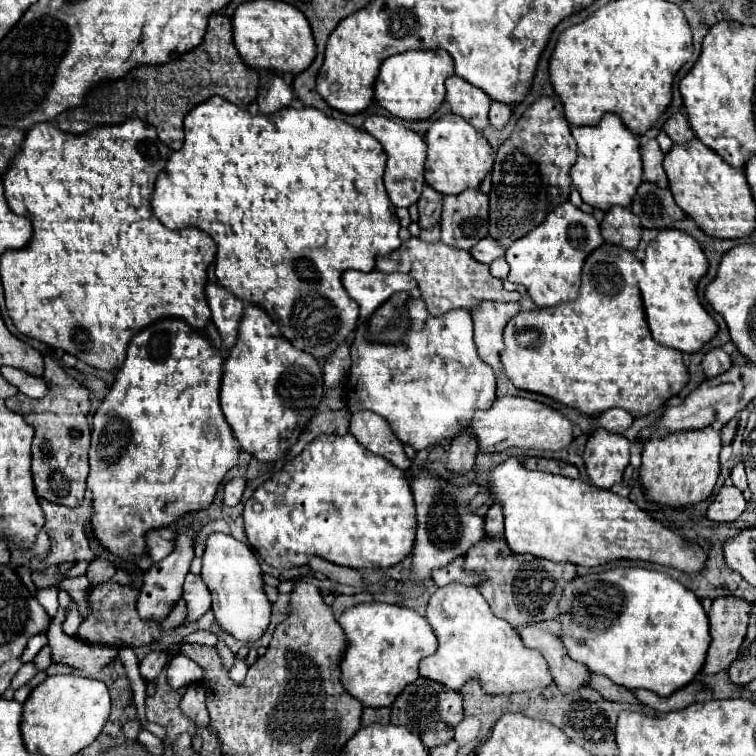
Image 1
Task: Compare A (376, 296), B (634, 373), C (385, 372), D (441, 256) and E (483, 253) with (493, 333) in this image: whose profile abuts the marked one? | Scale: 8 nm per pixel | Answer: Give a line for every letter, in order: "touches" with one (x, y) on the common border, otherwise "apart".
A: apart
B: touches (503, 340)
C: touches (476, 347)
D: touches (494, 300)
E: apart

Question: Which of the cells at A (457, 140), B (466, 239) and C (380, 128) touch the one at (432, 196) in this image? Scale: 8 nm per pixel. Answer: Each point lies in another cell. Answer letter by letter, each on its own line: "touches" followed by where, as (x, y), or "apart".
A: touches (434, 188)
B: touches (441, 208)
C: touches (420, 193)

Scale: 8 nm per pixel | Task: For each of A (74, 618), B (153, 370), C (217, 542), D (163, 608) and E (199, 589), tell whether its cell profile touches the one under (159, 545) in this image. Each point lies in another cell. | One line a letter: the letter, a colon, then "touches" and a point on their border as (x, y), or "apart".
A: apart
B: touches (152, 529)
C: apart
D: touches (171, 548)
E: apart

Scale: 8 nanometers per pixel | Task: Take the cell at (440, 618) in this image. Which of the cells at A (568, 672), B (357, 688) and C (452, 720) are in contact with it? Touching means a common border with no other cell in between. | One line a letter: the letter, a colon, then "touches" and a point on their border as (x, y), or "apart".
A: touches (537, 651)
B: touches (435, 650)
C: touches (439, 682)

